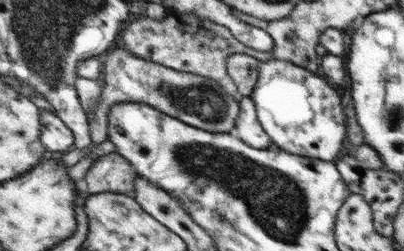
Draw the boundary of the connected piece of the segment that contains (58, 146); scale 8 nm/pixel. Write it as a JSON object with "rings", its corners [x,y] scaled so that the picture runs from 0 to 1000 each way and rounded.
{"rings":[[[124,438],[109,442],[109,502],[104,554],[124,602],[168,606],[188,570],[183,518],[173,510],[144,458]]]}

